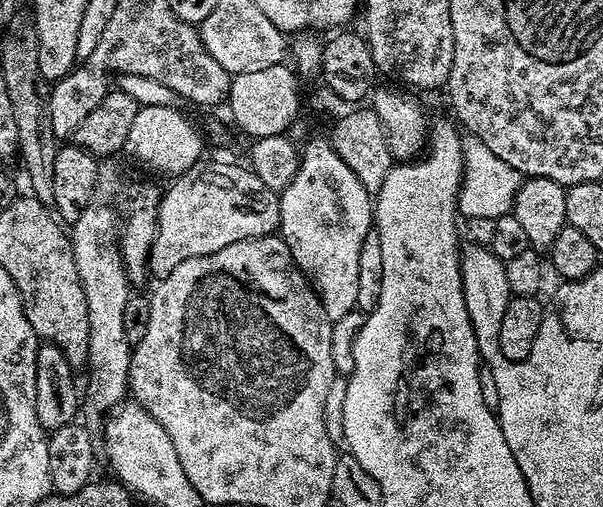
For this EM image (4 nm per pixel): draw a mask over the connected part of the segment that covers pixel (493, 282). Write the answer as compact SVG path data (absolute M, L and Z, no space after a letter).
M469 242L460 252L462 297L466 297L466 313L470 313L470 325L478 341L483 366L492 368L492 359L505 359L498 345L498 329L502 313L510 298L507 285L505 260L499 259L491 249L479 243Z

